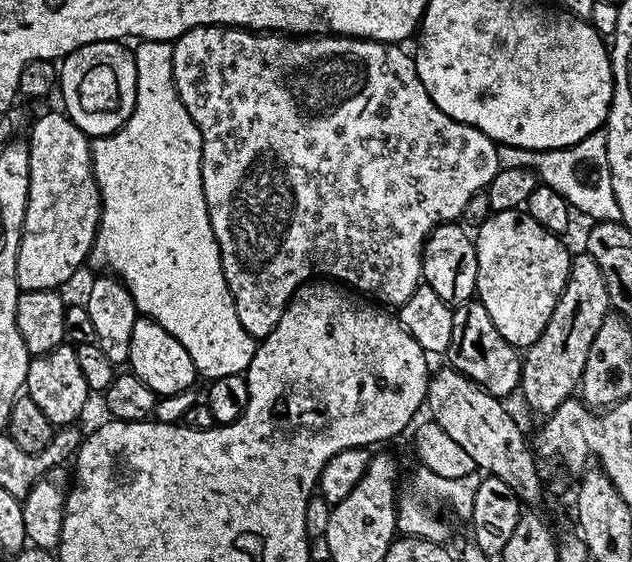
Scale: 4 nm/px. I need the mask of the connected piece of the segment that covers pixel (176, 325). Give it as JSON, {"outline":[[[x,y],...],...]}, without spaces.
{"outline":[[[141,40],[135,45],[134,55],[136,57],[136,105],[130,114],[130,118],[114,134],[109,136],[97,136],[91,141],[92,146],[92,169],[96,185],[100,191],[100,225],[96,231],[96,237],[92,243],[90,253],[90,264],[100,268],[96,270],[107,270],[124,281],[124,285],[130,290],[130,294],[136,303],[136,311],[141,317],[158,322],[182,346],[186,346],[186,354],[190,354],[190,362],[194,362],[197,373],[205,376],[205,381],[211,382],[218,378],[226,378],[230,374],[247,373],[250,362],[256,353],[257,341],[252,339],[246,330],[242,330],[242,322],[238,322],[238,310],[234,306],[234,298],[226,286],[226,278],[222,266],[218,263],[216,250],[216,239],[212,223],[206,210],[206,202],[202,199],[200,183],[202,182],[202,138],[194,118],[182,106],[182,98],[176,89],[174,82],[174,70],[172,69],[172,44],[167,40]]]}

